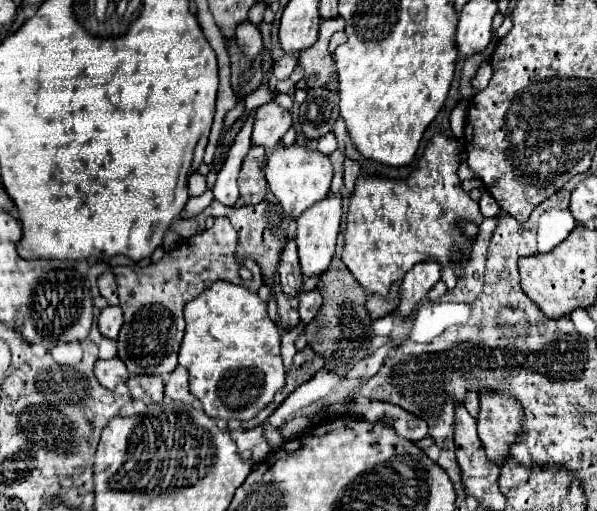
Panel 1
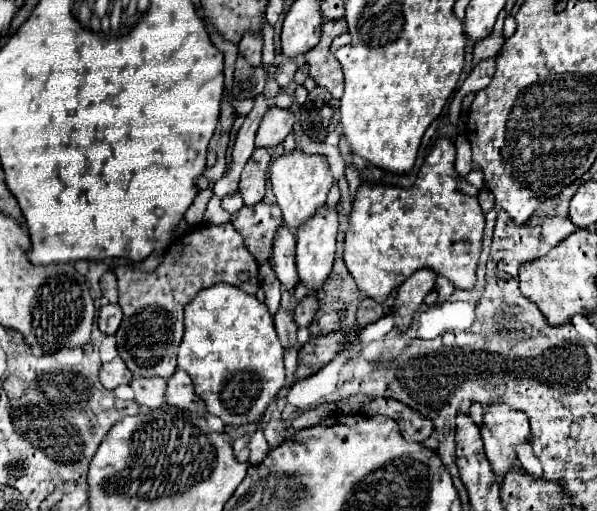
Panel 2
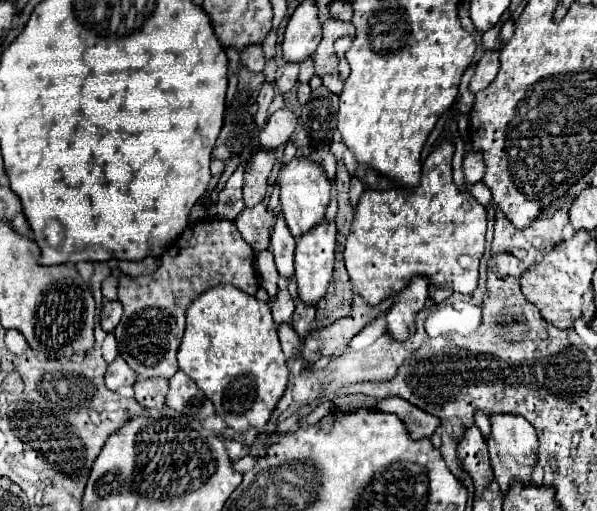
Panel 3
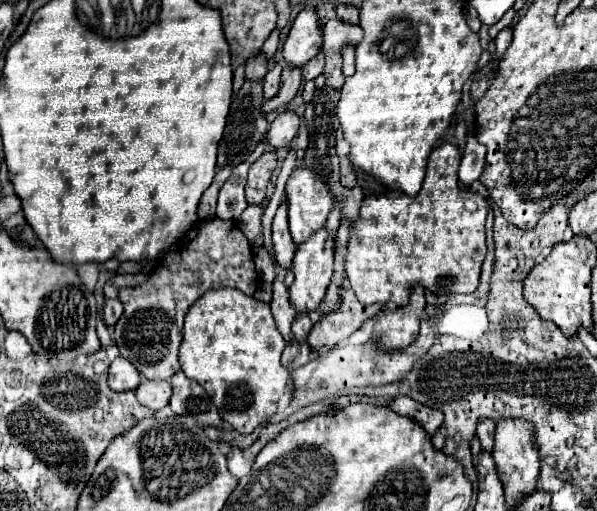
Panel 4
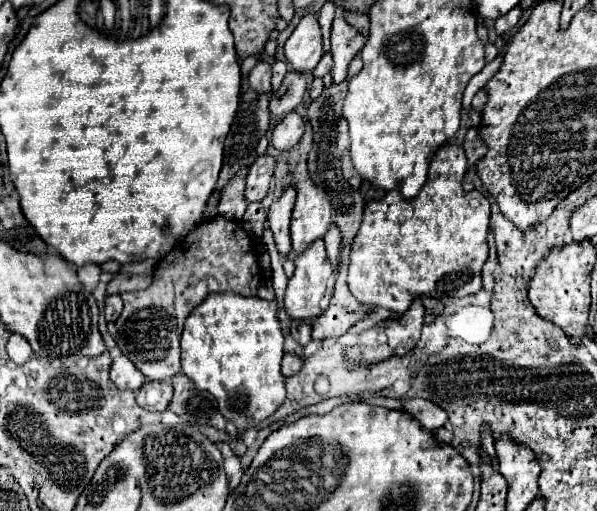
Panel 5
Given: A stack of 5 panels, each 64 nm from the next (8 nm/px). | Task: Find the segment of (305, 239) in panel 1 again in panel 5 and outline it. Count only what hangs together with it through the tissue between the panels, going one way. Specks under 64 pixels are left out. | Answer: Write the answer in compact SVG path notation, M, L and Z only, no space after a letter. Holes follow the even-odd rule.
M322 240L310 244L308 252L296 258L296 270L284 294L284 310L292 322L312 324L322 314L320 300L324 298L330 274L332 266Z

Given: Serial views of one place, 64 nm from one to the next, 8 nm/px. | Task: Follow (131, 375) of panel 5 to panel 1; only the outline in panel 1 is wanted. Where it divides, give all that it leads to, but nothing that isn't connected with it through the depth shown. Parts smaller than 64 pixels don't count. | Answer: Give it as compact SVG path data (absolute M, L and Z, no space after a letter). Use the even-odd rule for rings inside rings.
M118 356L110 358L110 360L98 360L94 374L96 374L98 382L108 390L114 390L118 382L126 382L130 376L128 368L122 364L122 360Z

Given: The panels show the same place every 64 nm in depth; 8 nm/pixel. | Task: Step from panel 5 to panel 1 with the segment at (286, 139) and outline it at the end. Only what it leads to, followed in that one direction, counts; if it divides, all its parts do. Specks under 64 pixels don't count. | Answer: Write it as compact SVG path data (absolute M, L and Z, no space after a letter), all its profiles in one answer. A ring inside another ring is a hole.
M268 102L258 108L252 132L252 144L262 148L276 148L282 136L290 130L292 116L288 110L280 108L274 102Z

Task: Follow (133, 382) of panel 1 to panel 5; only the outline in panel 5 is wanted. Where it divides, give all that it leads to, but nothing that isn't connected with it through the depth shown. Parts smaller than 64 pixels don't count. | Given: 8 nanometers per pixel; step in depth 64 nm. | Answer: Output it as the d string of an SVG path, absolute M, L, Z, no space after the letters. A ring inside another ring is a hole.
M164 380L164 382L146 382L138 394L136 394L136 400L138 404L144 408L144 410L150 410L150 412L162 412L168 408L170 404L170 398L172 398L172 384L170 380Z

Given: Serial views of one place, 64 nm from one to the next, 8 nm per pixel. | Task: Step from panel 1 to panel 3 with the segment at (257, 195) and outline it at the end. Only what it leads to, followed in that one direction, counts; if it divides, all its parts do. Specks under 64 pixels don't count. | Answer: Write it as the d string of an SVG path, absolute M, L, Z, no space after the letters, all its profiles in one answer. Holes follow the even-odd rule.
M260 150L252 162L246 168L244 174L244 202L246 206L256 206L264 200L266 196L266 186L268 186L268 174L272 172L276 158L274 152L270 150Z

